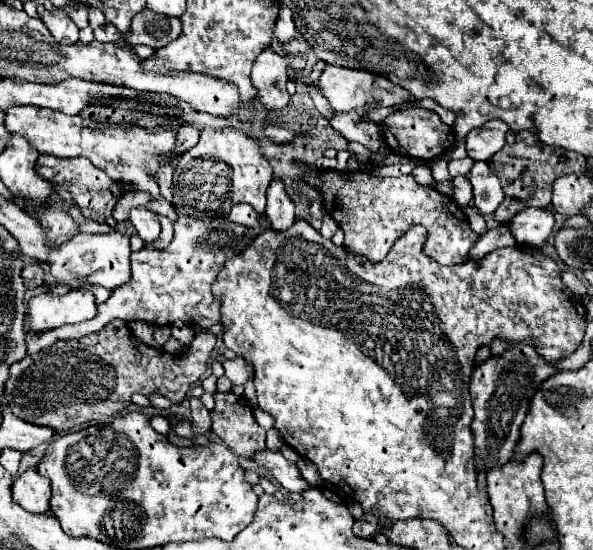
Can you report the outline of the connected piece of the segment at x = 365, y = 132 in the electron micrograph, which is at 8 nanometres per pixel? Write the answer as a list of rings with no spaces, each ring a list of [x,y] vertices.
[[[357,110],[349,112],[333,112],[333,118],[329,118],[331,128],[335,128],[339,134],[343,134],[349,142],[359,142],[367,146],[371,152],[377,150],[383,142],[383,132],[377,124],[361,120]]]

